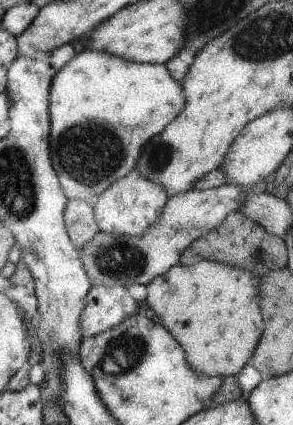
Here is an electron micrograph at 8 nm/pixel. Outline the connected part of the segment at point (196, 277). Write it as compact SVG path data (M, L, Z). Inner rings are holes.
M210 259L196 261L190 266L179 263L146 285L146 301L156 313L155 320L171 332L175 341L181 343L181 347L187 353L187 363L193 371L209 377L237 376L253 356L252 353L263 335L264 321L259 306L261 291L257 281L258 276L250 274L249 271L229 267Z

